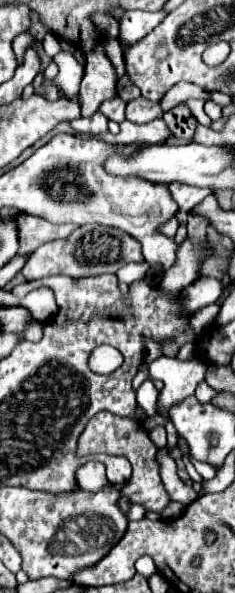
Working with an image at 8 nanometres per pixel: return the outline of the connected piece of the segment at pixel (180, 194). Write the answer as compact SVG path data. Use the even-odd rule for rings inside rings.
M172 182L168 184L170 192L172 192L172 198L178 202L178 214L176 217L180 224L186 224L188 212L198 206L206 196L212 194L212 190L208 188L196 188L196 186L186 186L186 184L178 184L178 182Z

